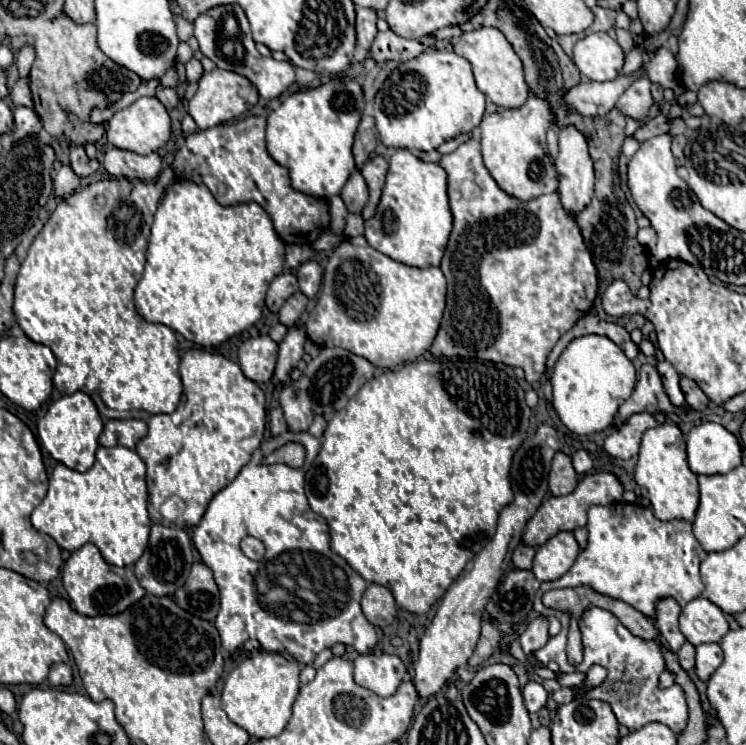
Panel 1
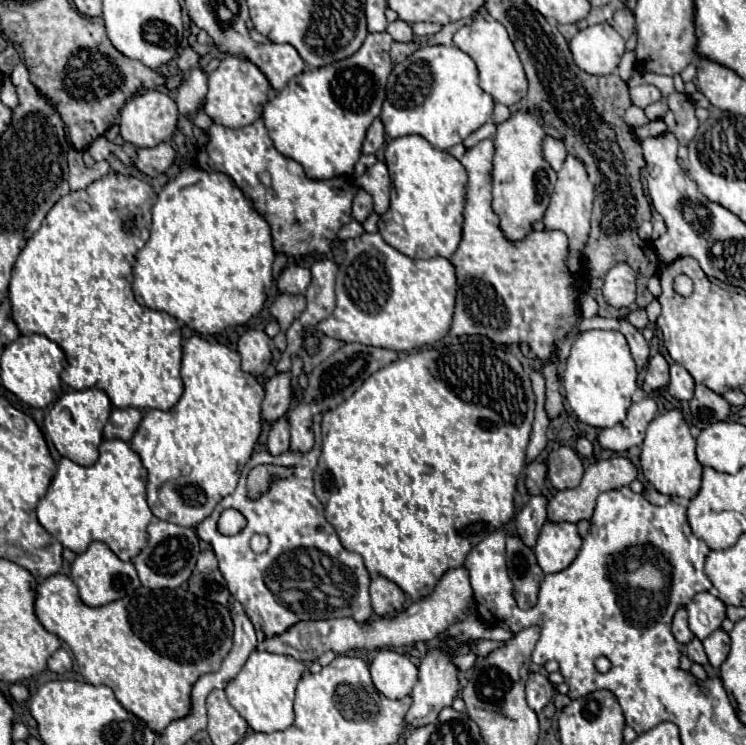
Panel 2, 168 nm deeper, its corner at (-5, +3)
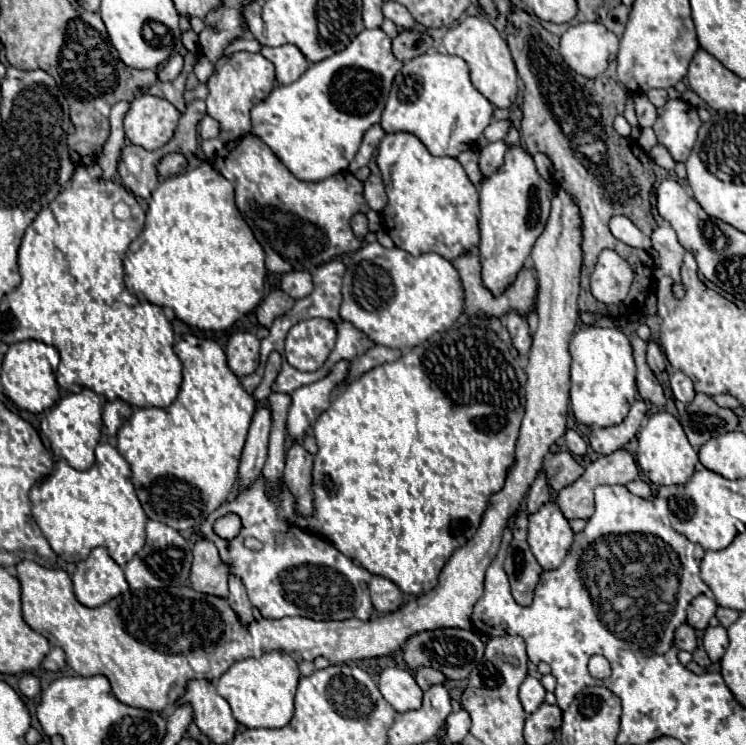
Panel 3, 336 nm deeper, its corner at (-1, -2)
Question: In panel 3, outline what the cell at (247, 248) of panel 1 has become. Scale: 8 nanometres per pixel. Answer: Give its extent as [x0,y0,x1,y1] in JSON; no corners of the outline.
[125,161,265,331]

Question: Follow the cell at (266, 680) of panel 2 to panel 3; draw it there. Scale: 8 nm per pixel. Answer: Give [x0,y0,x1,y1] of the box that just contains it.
[217,651,299,729]

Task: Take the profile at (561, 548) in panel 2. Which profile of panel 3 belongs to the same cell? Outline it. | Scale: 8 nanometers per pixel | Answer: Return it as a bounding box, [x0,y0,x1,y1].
[529,501,573,569]

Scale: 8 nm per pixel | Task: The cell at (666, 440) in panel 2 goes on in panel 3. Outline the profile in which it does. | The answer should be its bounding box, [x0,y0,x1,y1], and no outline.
[637,411,699,485]

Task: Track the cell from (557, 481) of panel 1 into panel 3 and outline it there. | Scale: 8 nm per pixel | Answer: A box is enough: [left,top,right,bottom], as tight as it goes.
[543,451,585,491]

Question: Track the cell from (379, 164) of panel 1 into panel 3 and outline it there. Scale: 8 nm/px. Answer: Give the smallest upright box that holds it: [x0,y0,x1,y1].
[365,175,387,211]

